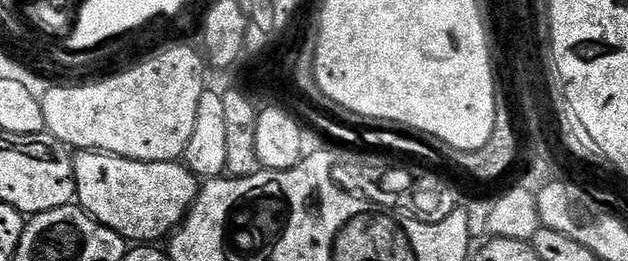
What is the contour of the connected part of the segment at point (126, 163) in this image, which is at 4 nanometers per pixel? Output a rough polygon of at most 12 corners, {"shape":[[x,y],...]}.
{"shape":[[76,151],[79,206],[140,245],[198,194],[180,161]]}

